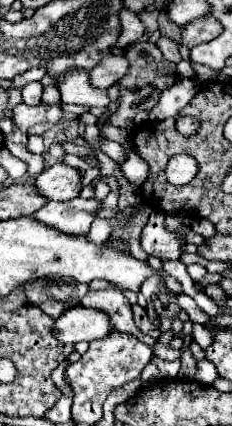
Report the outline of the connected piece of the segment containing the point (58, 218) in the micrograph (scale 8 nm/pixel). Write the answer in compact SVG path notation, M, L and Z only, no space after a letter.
M74 198L68 202L48 202L34 218L66 234L86 234L100 210L102 202L96 198Z

